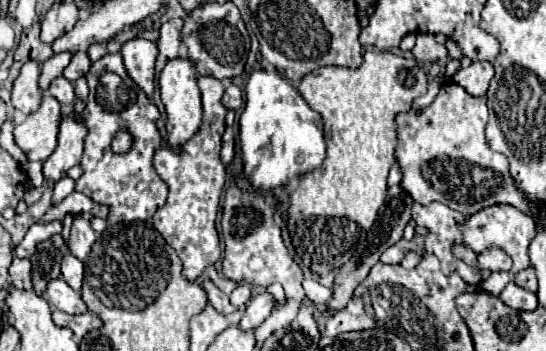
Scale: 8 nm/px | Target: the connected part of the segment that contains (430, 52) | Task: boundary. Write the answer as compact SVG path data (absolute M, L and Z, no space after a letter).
M417 33L415 47L411 49L413 57L421 63L435 63L447 59L447 47L439 45L433 35Z

